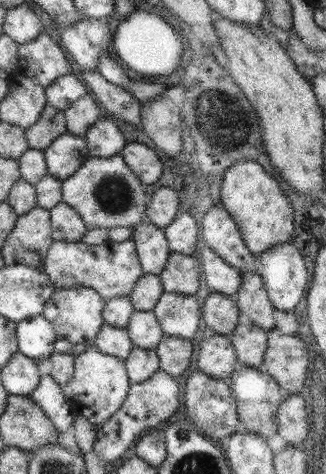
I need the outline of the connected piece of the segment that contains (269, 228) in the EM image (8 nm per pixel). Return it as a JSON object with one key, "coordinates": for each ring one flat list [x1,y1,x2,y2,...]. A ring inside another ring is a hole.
{"coordinates":[[239,162,225,170,218,194,220,206,233,219,240,238,255,257,270,246,289,242,293,234,291,204,277,182,255,162]]}

